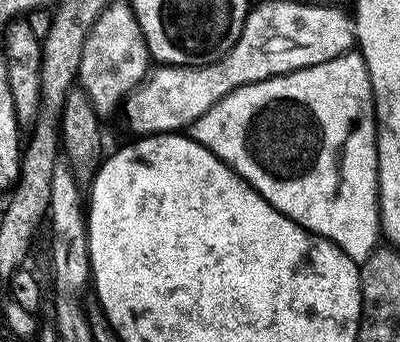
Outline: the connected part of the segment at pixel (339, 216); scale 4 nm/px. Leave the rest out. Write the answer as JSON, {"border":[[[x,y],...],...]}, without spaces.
{"border":[[[349,51],[326,63],[238,86],[191,124],[190,137],[209,149],[239,180],[249,181],[285,219],[298,223],[309,234],[331,241],[348,260],[362,263],[375,251],[379,242],[376,240],[382,237],[377,128],[370,71],[359,52]]]}

